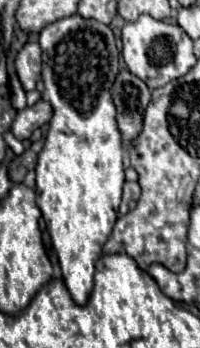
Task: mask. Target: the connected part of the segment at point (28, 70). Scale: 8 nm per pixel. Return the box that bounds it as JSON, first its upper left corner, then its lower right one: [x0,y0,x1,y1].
[16,43,42,91]

